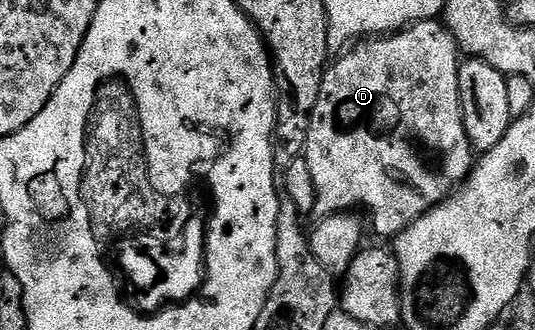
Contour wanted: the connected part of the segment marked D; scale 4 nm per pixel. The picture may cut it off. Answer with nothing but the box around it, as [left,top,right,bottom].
[303,19,475,237]

